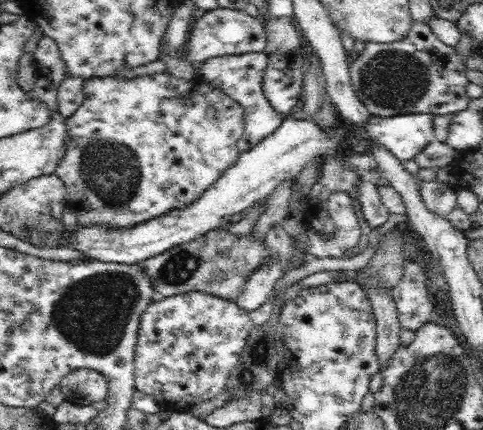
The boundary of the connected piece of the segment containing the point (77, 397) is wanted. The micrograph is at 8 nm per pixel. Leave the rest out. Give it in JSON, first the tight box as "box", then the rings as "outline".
{"box":[59,367,109,405],"outline":[[[89,367],[71,371],[60,381],[59,387],[65,394],[64,399],[75,405],[89,405],[106,399],[109,389],[104,375]]]}

